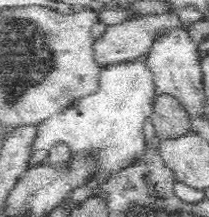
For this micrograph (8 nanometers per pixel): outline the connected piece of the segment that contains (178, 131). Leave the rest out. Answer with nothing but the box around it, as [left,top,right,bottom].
[148,94,193,142]

